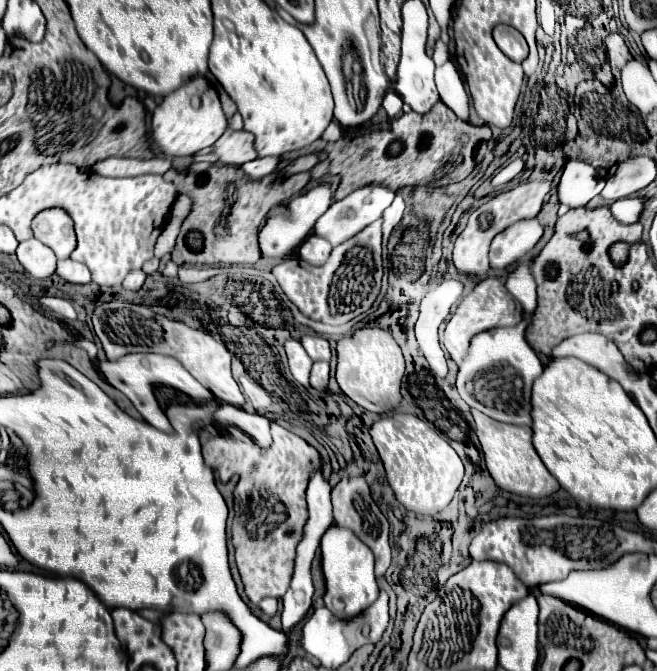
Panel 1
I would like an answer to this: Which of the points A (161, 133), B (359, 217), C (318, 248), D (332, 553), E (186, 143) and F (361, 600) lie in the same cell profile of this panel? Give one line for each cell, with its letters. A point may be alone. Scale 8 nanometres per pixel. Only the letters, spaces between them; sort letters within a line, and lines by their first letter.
A E
B
C
D F

